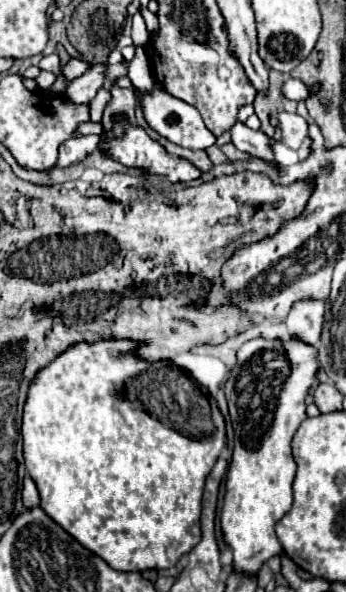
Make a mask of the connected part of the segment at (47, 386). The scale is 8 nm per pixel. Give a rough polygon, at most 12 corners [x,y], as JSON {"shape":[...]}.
{"shape":[[131,341],[41,367],[41,509],[117,571],[201,541],[211,395]]}

